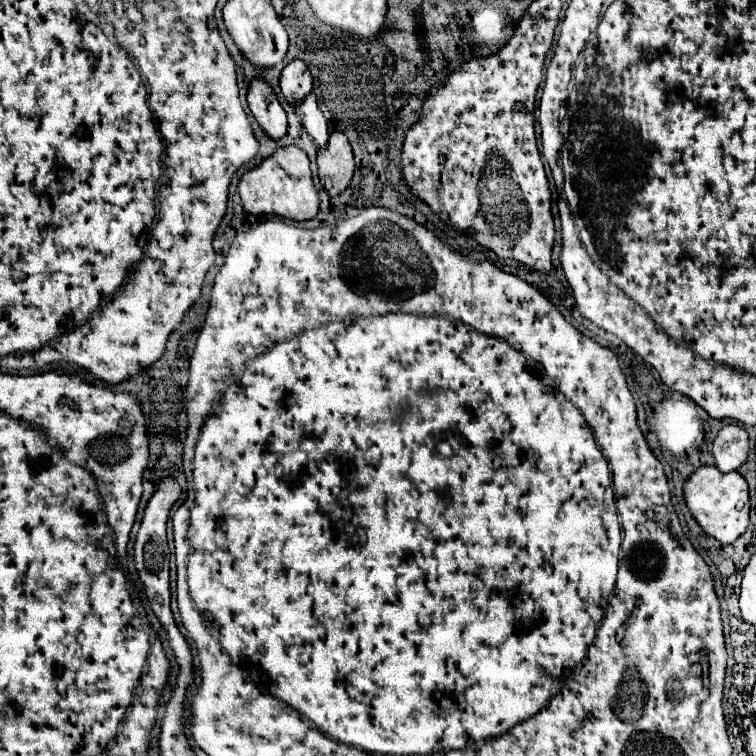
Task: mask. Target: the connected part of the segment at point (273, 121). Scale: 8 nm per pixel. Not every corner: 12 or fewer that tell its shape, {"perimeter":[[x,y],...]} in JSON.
{"perimeter":[[266,80],[250,82],[248,106],[272,140],[286,136],[286,112]]}

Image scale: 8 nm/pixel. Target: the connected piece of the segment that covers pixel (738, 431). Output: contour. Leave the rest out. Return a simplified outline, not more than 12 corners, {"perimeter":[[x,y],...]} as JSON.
{"perimeter":[[724,426],[712,446],[720,472],[738,470],[750,452],[748,432]]}

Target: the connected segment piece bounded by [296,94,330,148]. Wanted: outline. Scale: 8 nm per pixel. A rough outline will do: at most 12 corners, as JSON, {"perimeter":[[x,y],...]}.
{"perimeter":[[308,94],[296,114],[314,142],[324,148],[328,122],[314,94]]}

